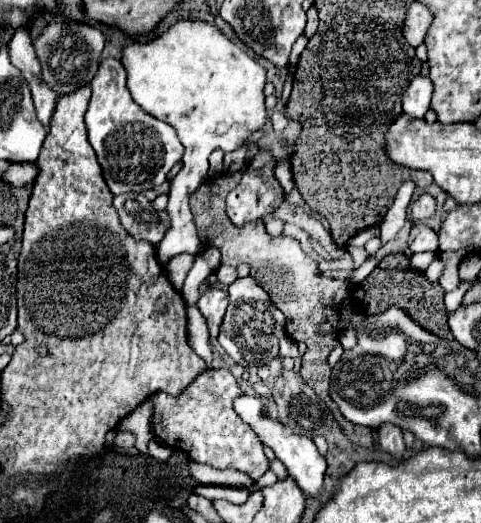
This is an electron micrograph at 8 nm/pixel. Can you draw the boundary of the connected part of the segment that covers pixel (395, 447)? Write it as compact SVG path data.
M384 424L382 428L378 428L378 442L380 442L380 448L386 450L390 456L404 460L406 446L402 440L402 430L398 426L392 426L392 424L386 426Z

